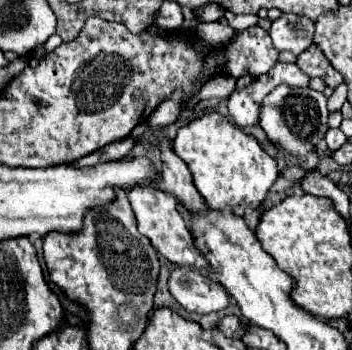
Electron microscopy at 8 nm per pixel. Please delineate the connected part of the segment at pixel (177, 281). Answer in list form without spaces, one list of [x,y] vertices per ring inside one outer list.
[[[173,266],[169,276],[169,292],[187,312],[209,314],[229,306],[229,294],[225,288],[209,280],[209,276],[203,276],[203,272],[185,266]]]

